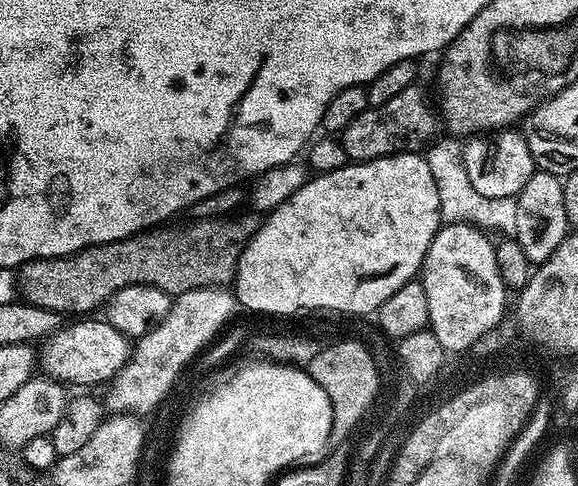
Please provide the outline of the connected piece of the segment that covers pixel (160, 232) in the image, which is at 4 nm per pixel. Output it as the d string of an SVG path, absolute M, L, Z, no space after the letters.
M240 212L236 217L187 219L184 225L164 223L154 229L144 229L142 233L134 233L125 239L117 239L104 245L86 245L79 252L64 257L42 257L36 261L27 261L24 265L18 266L17 287L26 304L45 307L49 311L57 311L64 315L94 314L91 312L94 309L102 310L109 298L117 295L117 291L134 285L157 287L172 295L188 293L194 289L227 287L234 282L241 255L261 224L258 212L247 212Z

